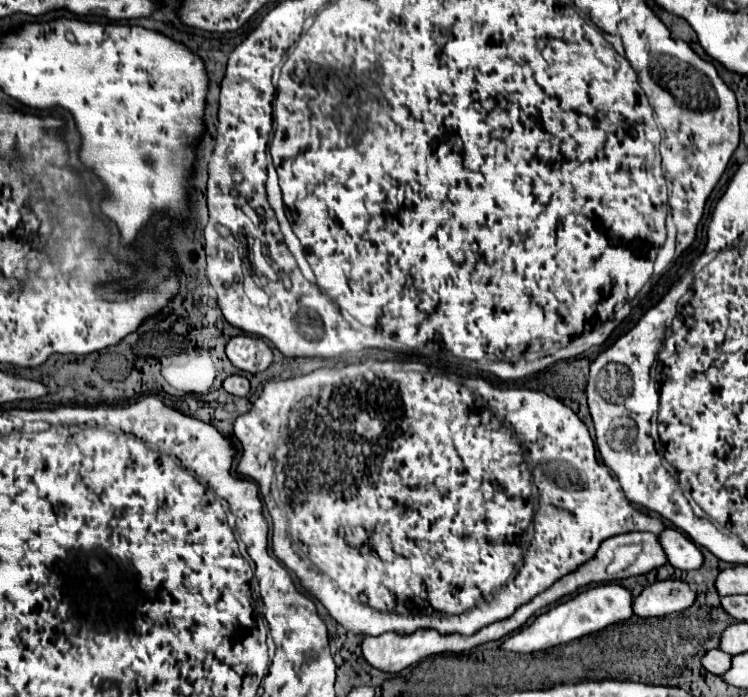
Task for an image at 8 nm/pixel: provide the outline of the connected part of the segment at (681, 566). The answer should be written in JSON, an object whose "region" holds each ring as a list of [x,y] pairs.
{"region":[[[666,528],[662,530],[660,538],[660,546],[664,548],[664,554],[668,558],[668,562],[678,568],[678,570],[696,570],[702,566],[704,558],[698,550],[696,544],[692,544],[692,540],[688,540],[684,534],[680,534],[678,530]]]}

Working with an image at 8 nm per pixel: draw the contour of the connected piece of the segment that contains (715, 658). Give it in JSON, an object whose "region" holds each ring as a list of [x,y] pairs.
{"region":[[[710,650],[702,656],[702,666],[712,672],[712,674],[720,674],[724,672],[724,668],[728,668],[728,660],[732,656],[728,656],[726,652],[720,652],[720,650]]]}

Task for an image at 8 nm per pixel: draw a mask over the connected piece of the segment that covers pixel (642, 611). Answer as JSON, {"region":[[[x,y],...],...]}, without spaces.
{"region":[[[664,580],[644,588],[642,594],[634,598],[632,610],[640,618],[666,616],[690,608],[694,600],[696,600],[696,592],[686,582]]]}

